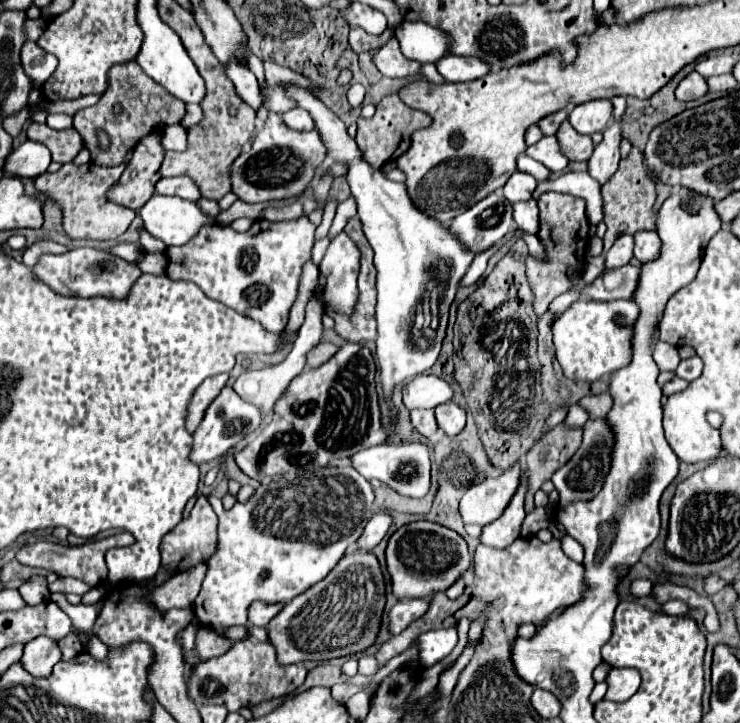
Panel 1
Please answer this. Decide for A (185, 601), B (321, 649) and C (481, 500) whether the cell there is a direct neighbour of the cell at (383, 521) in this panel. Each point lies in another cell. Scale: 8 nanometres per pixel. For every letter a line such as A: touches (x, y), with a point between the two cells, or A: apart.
A: apart
B: touches (363, 550)
C: apart

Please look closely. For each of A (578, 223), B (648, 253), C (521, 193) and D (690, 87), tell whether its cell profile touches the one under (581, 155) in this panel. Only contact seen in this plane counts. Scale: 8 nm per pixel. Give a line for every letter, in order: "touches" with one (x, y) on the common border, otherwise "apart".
A: apart
B: apart
C: apart
D: apart

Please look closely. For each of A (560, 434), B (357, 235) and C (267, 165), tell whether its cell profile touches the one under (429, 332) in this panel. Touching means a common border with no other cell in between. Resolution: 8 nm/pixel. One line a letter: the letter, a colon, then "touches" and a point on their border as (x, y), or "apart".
A: apart
B: touches (376, 274)
C: touches (323, 143)

